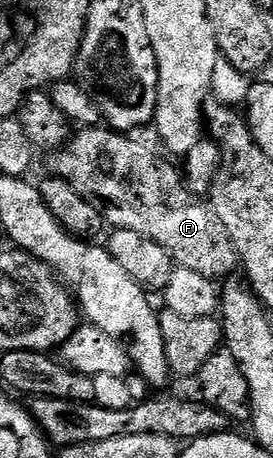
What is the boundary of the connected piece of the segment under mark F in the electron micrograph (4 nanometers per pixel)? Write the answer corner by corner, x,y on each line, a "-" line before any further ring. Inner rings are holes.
82,126
71,135
63,148
57,149
50,160
49,171
64,178
80,194
88,198
96,210
106,219
107,225
124,230
136,230
152,242
164,246
175,265
192,270
204,278
215,282
225,281
239,271
240,261
232,238
224,222
216,215
216,210
203,197
194,195
186,186
183,173
174,164
160,159
159,153
141,147
129,140
126,134
111,130
106,126

